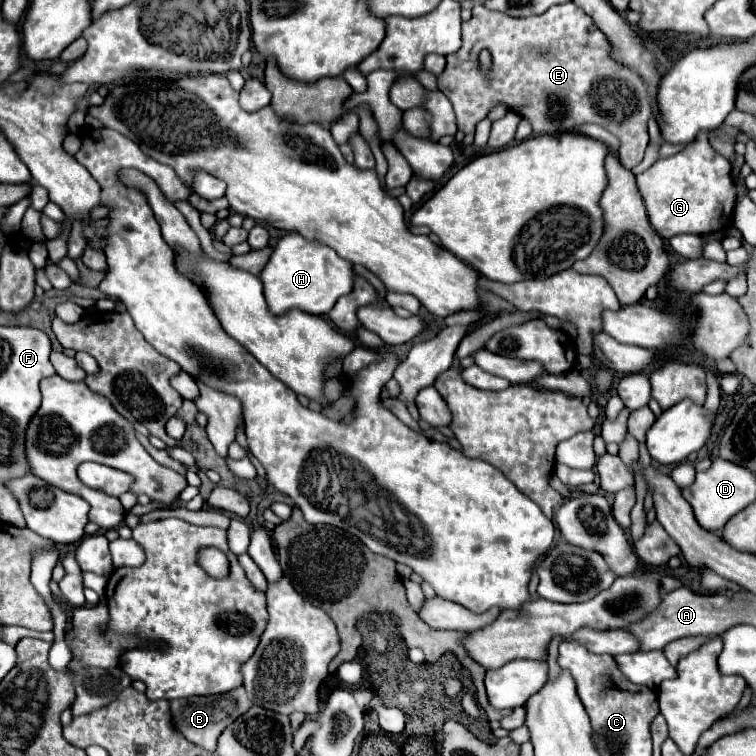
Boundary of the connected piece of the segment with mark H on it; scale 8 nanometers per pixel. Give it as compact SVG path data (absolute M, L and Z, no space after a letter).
M297 232L281 236L265 270L261 272L265 298L273 314L285 314L291 308L299 308L309 314L327 314L341 296L353 290L355 276L357 274L349 260L341 258L333 248L317 240L307 240Z

